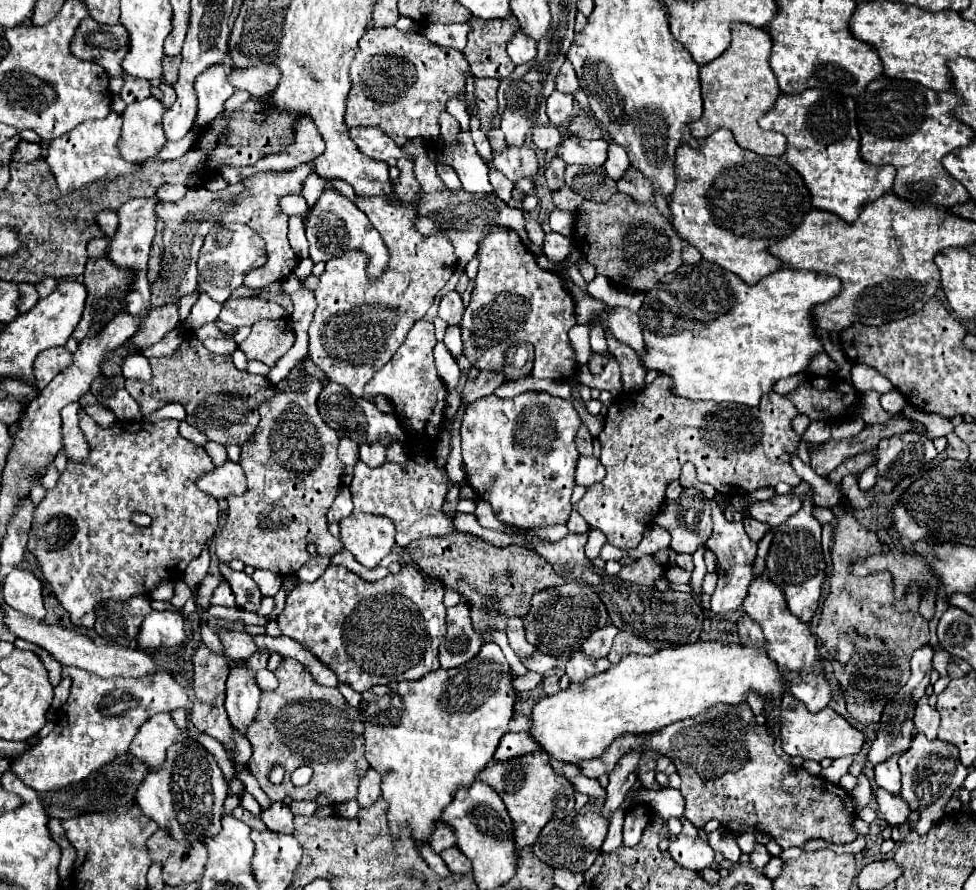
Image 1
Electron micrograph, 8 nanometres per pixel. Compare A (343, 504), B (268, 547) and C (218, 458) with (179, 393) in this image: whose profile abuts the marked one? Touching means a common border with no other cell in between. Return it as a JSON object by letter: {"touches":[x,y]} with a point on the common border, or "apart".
{"A":"apart","B":{"touches":[259,419]},"C":{"touches":[217,442]}}

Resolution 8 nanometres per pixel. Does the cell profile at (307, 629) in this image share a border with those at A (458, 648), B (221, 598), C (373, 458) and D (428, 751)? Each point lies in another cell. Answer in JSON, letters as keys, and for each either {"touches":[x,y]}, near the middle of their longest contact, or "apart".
{"A":{"touches":[442,638]},"B":"apart","C":"apart","D":{"touches":[401,680]}}

